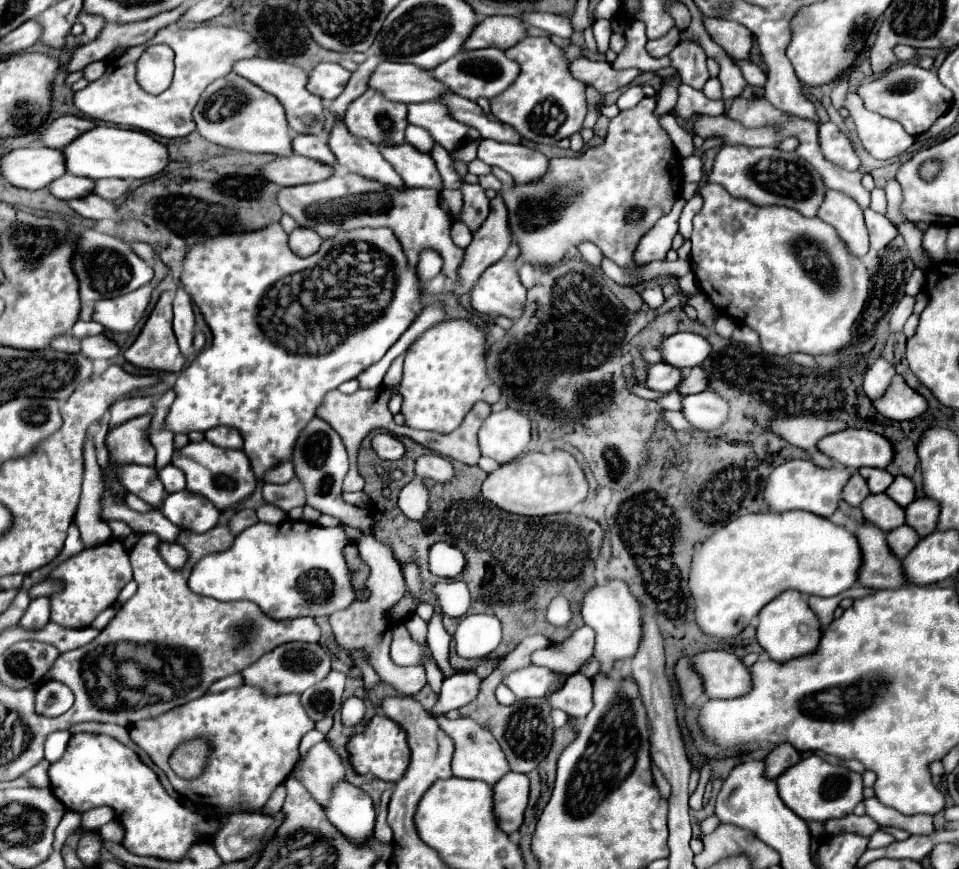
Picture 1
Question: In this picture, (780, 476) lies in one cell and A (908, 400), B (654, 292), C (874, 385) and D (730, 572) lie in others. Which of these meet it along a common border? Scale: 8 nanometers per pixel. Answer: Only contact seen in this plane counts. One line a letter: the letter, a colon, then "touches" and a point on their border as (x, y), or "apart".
A: apart
B: apart
C: apart
D: touches (800, 509)

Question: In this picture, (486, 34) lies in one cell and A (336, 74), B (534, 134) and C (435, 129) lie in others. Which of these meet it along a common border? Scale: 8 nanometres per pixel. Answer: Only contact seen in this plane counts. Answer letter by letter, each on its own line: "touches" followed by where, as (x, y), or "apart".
A: apart
B: touches (515, 43)
C: apart

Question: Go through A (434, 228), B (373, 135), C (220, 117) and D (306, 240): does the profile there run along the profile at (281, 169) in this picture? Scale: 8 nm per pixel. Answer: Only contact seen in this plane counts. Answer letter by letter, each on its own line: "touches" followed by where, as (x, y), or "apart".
A: touches (308, 183)
B: apart
C: touches (284, 156)
D: apart

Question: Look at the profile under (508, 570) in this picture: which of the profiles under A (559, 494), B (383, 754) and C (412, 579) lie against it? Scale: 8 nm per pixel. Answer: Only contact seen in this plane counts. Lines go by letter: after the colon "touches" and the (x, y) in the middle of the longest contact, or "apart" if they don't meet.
A: touches (506, 510)
B: apart
C: touches (419, 567)

